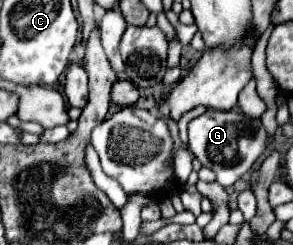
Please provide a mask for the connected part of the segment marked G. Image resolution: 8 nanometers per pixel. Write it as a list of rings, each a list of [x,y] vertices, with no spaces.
[[[208,109],[206,113],[194,117],[188,123],[188,145],[196,159],[216,173],[216,181],[222,187],[232,187],[266,149],[268,135],[260,123],[260,119],[246,117],[240,111],[214,111]]]

